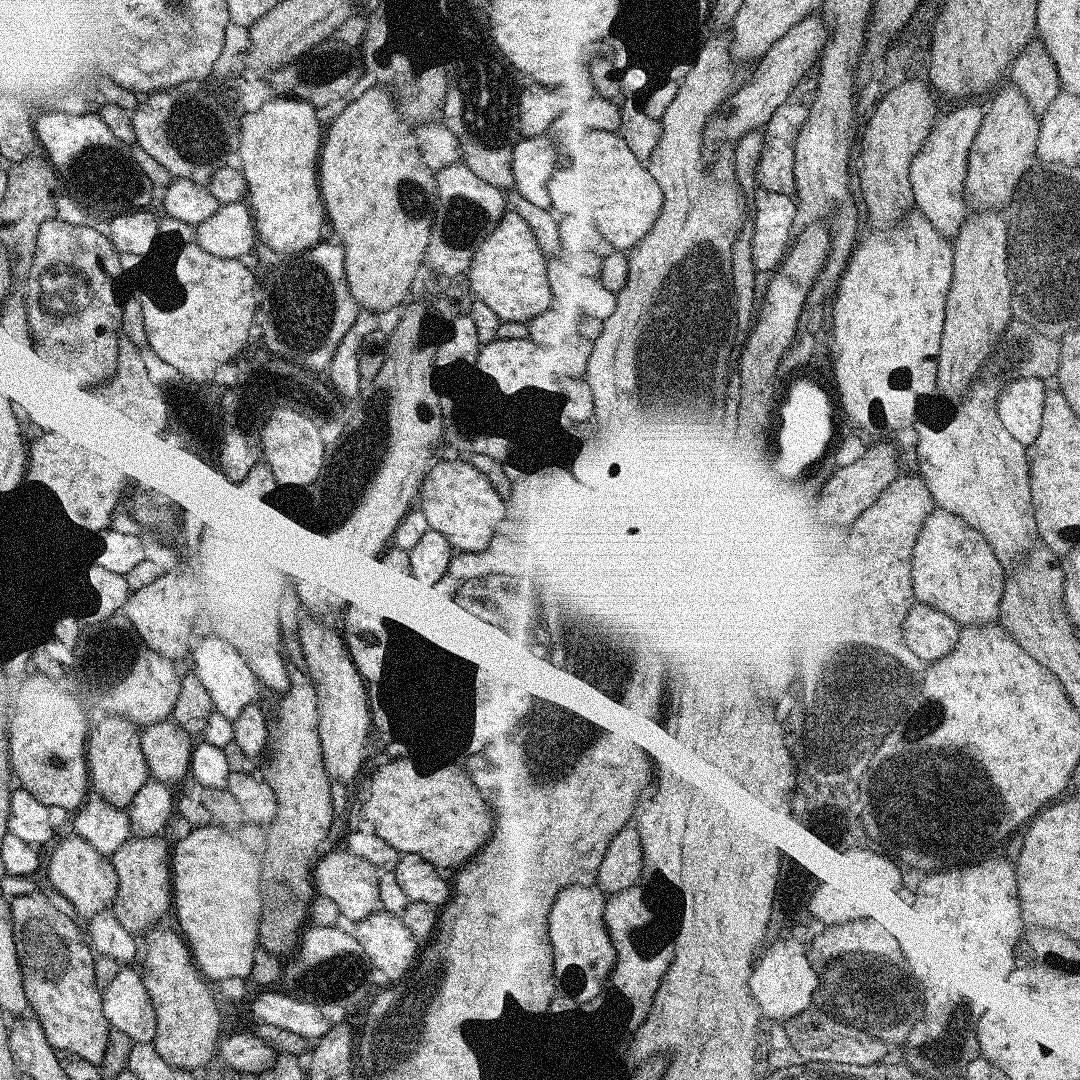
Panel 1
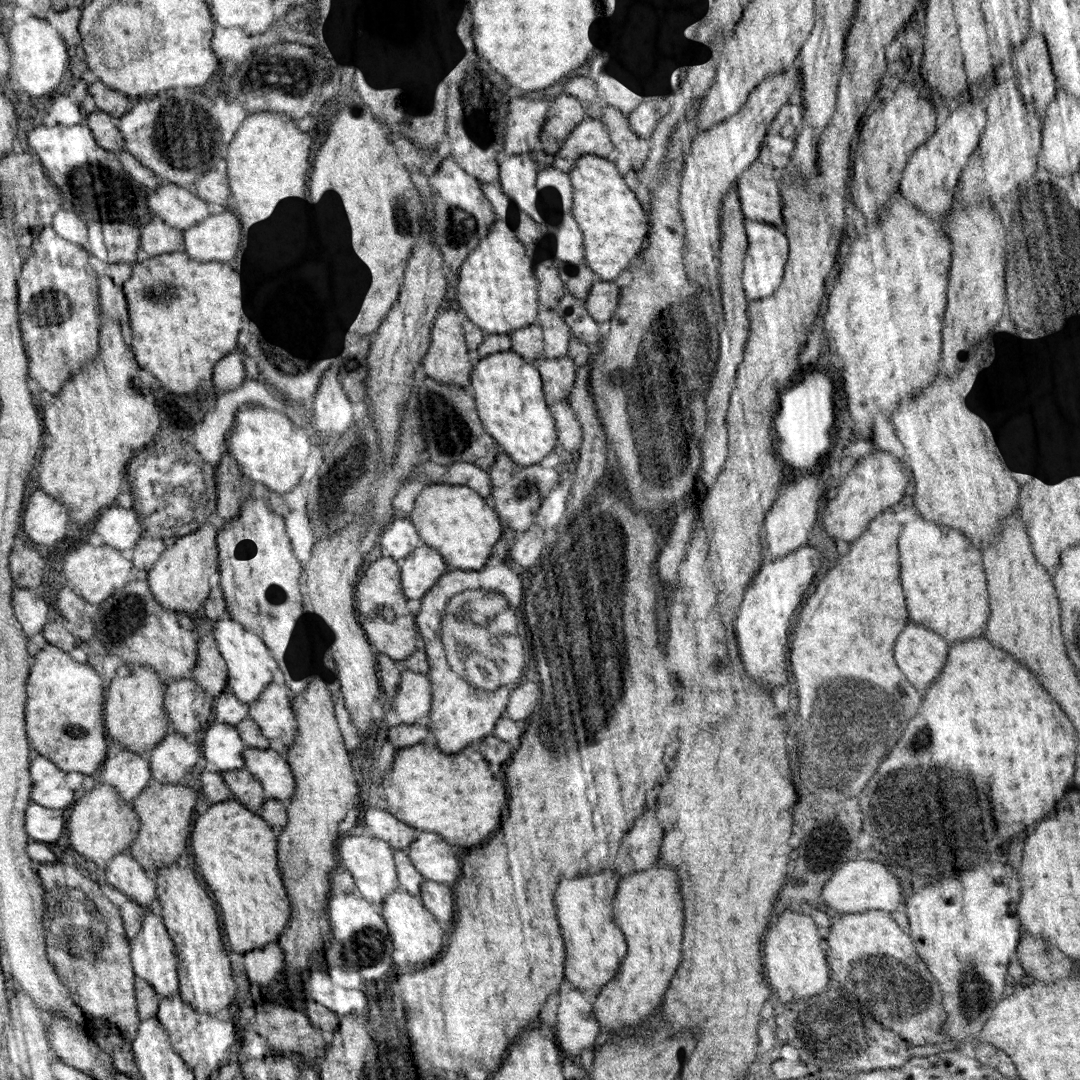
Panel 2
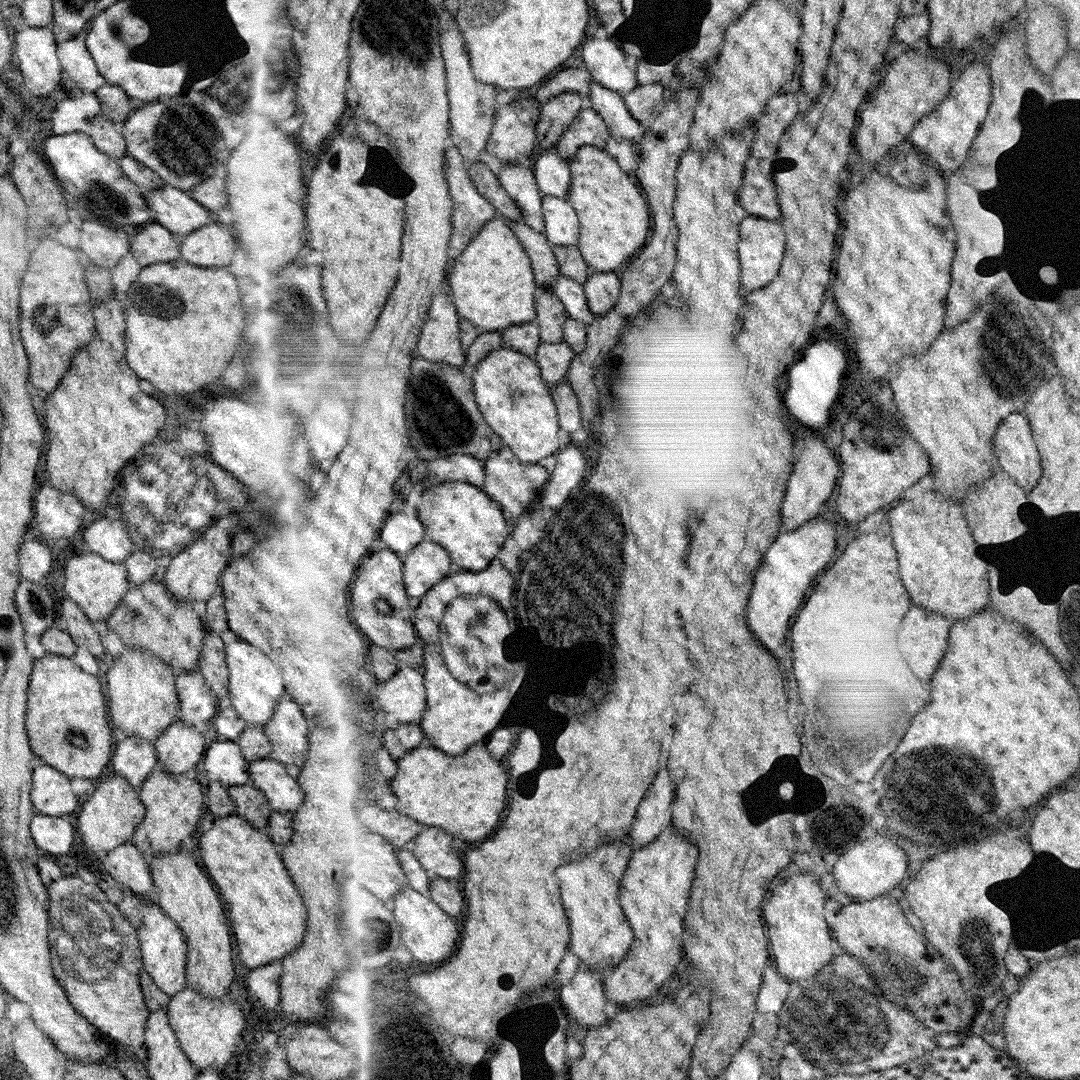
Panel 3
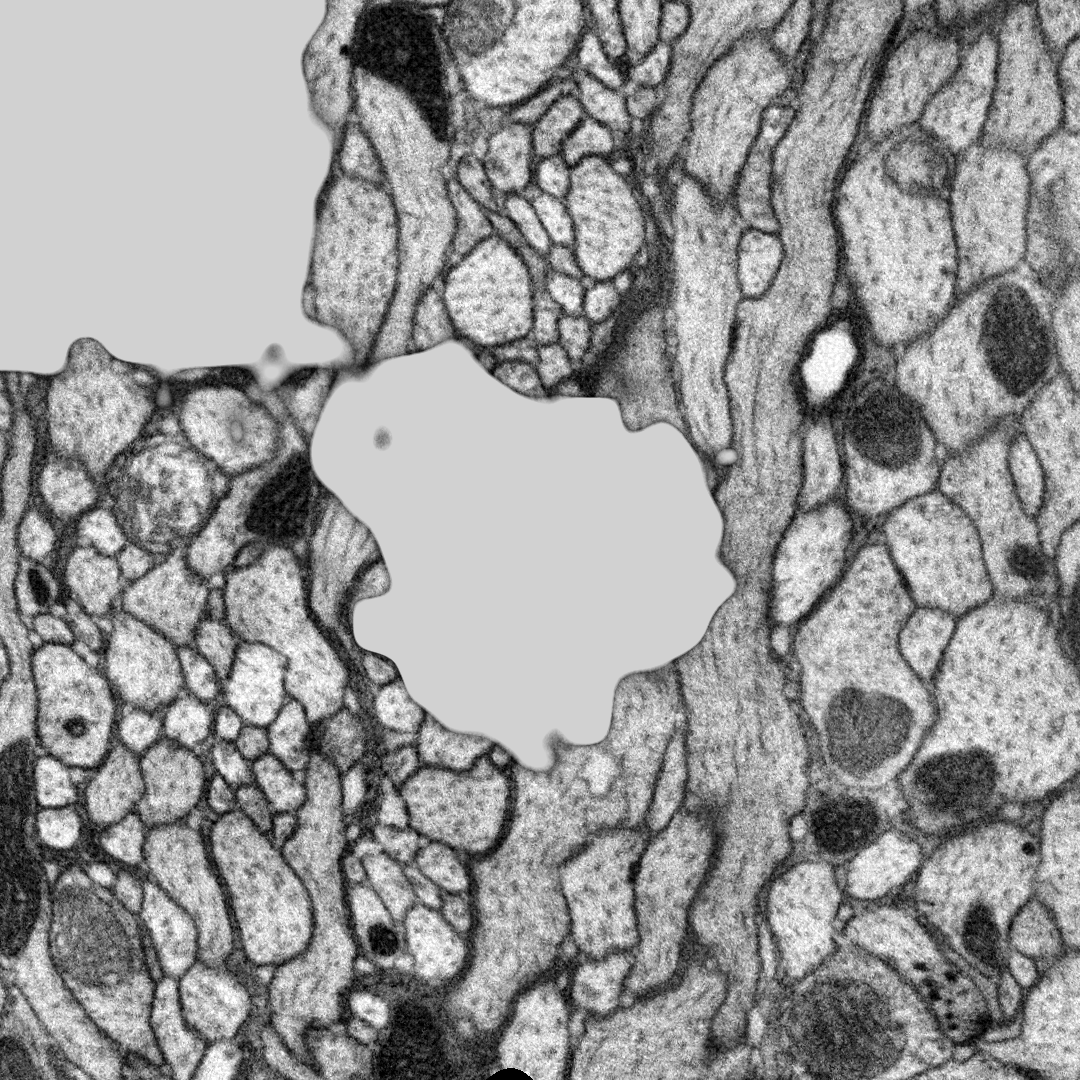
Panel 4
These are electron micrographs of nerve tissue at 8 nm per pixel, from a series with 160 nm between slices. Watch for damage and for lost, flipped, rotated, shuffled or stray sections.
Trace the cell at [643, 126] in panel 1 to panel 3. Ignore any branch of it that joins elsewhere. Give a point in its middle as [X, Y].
[609, 104]

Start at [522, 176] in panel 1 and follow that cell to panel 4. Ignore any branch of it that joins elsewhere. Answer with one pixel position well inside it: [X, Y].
[519, 210]

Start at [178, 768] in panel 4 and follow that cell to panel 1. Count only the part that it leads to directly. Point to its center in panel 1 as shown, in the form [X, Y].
[144, 866]

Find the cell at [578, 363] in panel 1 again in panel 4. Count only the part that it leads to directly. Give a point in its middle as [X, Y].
[554, 366]

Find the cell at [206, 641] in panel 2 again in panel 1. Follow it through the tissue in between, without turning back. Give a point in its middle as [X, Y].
[195, 706]

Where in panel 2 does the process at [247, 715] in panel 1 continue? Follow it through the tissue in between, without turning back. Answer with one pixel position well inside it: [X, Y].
[274, 713]

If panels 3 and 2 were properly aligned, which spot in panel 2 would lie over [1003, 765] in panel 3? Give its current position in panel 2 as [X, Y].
[1004, 774]

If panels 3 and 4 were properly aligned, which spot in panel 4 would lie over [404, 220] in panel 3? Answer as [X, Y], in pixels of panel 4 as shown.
[405, 229]

